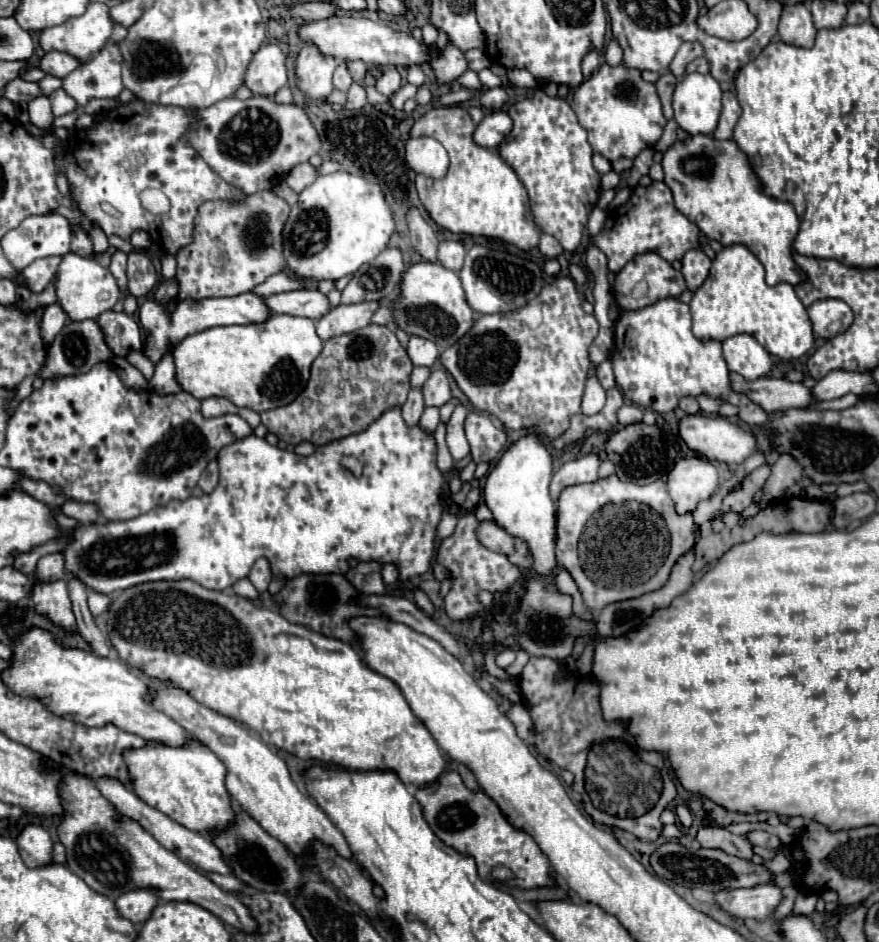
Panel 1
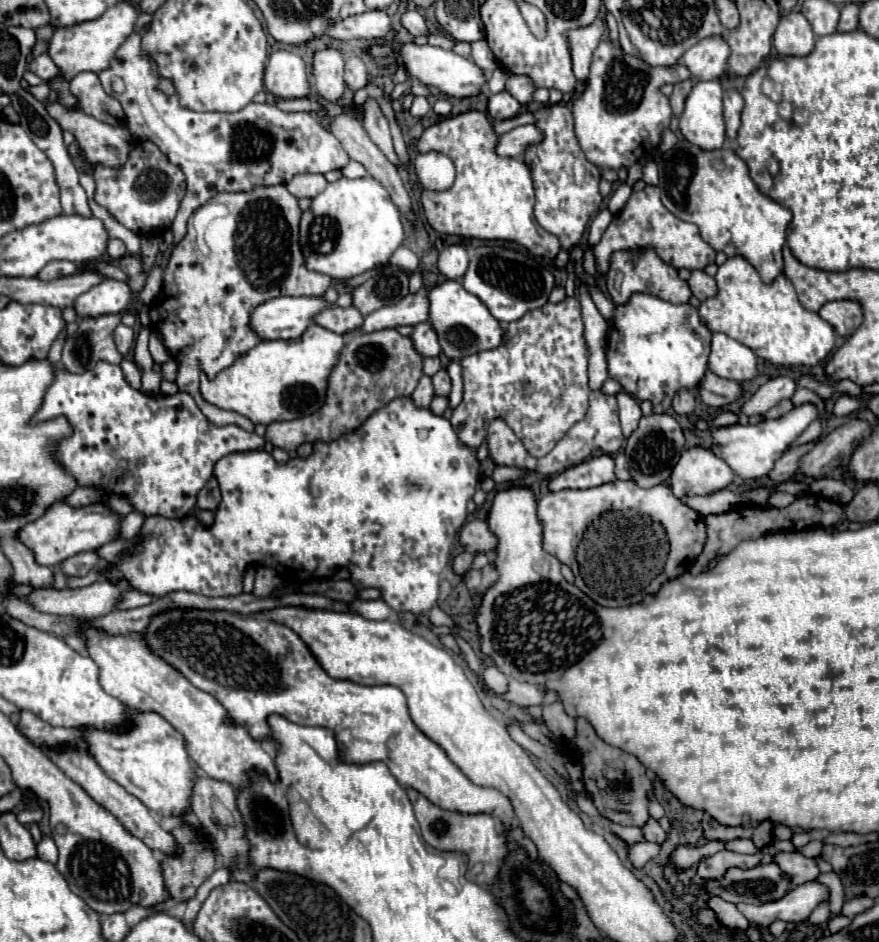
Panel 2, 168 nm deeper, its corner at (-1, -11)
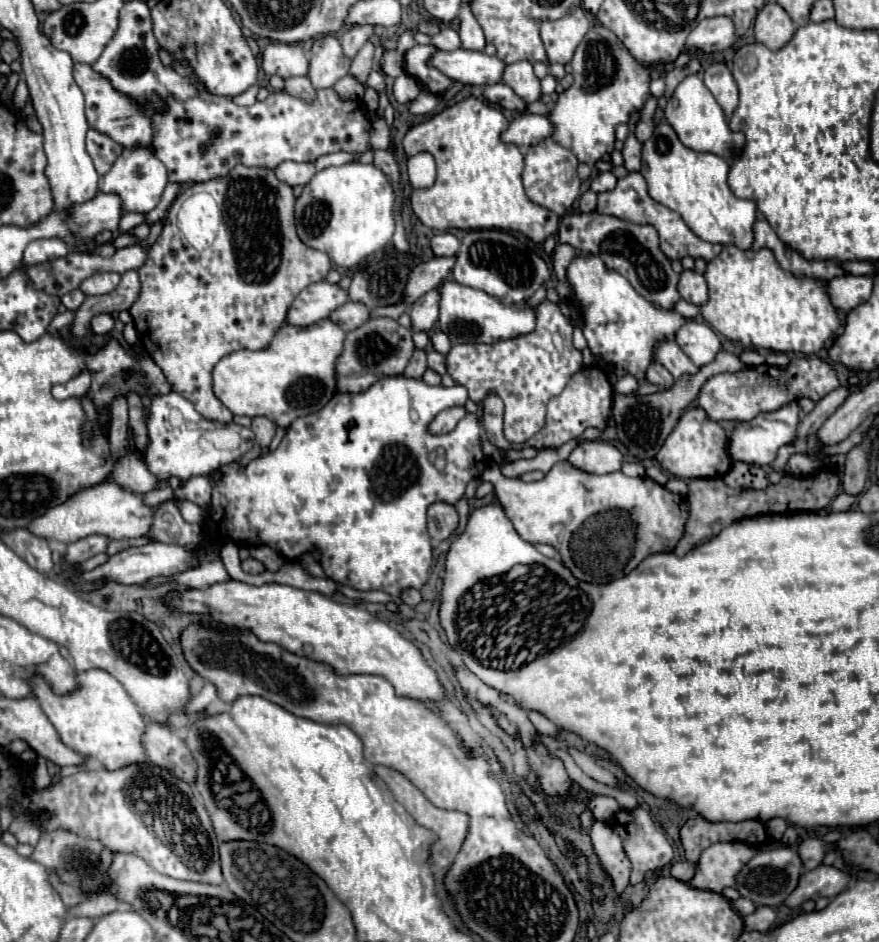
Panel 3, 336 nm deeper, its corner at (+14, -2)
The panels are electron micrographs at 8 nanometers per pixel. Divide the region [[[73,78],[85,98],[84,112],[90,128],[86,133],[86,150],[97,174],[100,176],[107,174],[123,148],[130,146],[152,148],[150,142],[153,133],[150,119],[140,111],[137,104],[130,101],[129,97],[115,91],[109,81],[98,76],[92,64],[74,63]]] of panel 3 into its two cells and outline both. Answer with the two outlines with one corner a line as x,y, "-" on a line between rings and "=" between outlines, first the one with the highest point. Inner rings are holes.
74,63
73,78
85,98
84,112
89,128
109,135
113,141
117,141
124,148
130,148
130,146
152,148
150,142
153,133
150,119
140,111
137,104
130,101
129,97
115,91
109,81
98,76
98,73
94,72
92,64
=
90,128
86,133
86,150
100,176
107,174
124,147
109,135

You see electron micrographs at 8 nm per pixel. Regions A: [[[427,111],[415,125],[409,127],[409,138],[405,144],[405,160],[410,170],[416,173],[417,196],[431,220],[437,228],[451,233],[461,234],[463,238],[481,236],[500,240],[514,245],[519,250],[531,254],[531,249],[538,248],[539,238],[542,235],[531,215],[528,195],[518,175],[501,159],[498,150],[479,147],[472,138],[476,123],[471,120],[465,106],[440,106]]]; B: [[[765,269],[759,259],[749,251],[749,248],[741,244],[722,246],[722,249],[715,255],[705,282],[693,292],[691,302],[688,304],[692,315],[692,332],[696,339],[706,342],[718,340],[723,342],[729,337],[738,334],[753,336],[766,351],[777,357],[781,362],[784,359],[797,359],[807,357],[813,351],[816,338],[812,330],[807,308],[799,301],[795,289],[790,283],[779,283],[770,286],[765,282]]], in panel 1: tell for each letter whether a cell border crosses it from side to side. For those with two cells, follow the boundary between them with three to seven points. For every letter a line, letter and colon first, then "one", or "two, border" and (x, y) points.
A: two, border (409, 137), (431, 136), (444, 148), (449, 159), (446, 172), (438, 178), (416, 174)
B: one

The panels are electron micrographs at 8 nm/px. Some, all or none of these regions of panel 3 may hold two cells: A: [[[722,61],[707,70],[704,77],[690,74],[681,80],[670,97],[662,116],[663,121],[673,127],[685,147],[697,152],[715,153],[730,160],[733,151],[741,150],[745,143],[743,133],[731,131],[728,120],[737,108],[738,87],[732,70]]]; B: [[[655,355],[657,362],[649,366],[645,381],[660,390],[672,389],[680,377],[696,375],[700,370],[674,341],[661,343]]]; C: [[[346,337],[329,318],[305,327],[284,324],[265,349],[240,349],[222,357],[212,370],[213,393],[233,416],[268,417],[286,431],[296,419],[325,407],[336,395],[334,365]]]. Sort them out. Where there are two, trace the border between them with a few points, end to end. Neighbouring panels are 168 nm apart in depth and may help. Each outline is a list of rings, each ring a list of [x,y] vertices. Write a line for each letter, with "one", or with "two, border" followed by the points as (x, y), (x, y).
A: two, border (703, 78), (704, 85), (716, 100), (727, 120)
B: two, border (657, 362), (667, 370), (676, 379)
C: one

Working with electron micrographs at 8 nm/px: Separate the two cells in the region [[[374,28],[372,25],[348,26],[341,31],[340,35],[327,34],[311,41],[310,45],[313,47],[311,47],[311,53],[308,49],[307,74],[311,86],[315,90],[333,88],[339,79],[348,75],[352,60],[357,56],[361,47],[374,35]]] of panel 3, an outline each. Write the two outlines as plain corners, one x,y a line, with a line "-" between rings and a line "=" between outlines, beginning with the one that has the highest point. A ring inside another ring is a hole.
372,25
345,27
339,35
343,57
353,60
361,47
374,35
374,28
=
327,34
325,36
316,37
314,41
311,41
310,45
313,45
313,47
311,47
311,53
308,49
307,78
311,86
313,86
315,90
333,88
339,79
349,74
350,64
352,64
352,60
342,55
339,35

